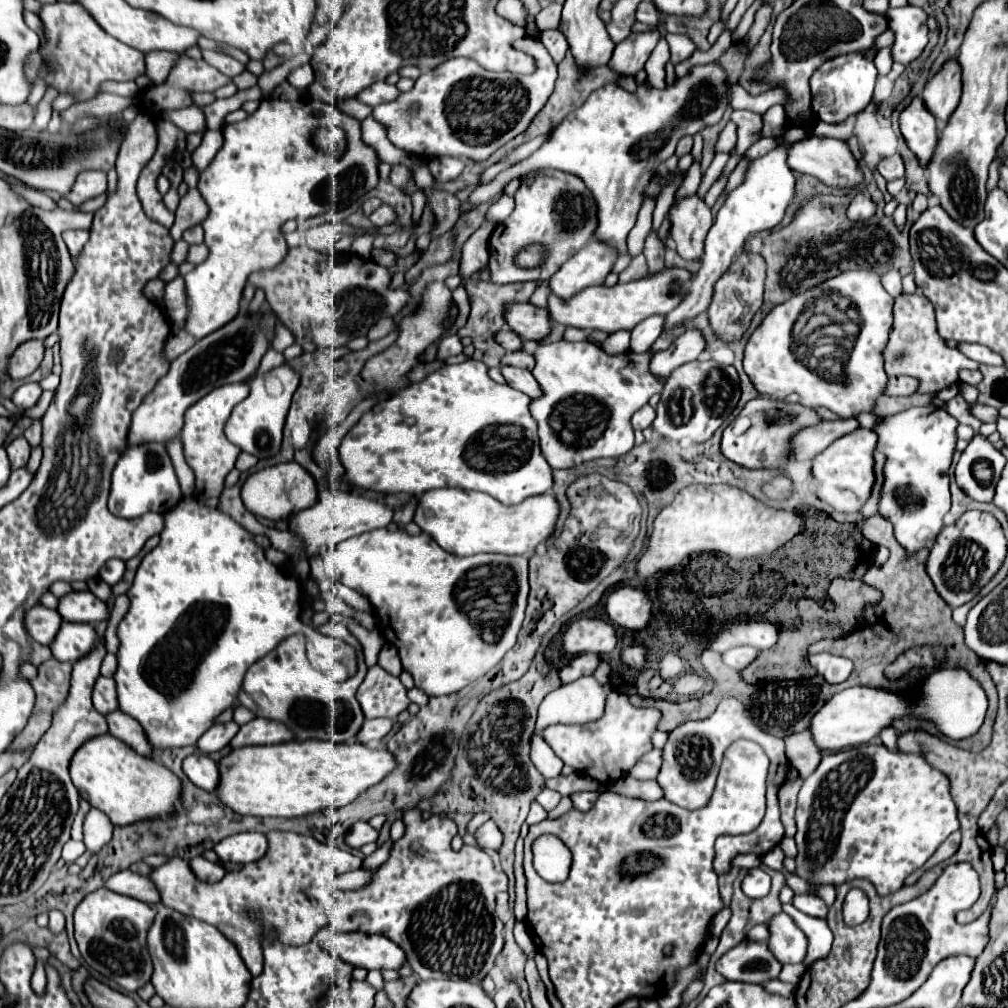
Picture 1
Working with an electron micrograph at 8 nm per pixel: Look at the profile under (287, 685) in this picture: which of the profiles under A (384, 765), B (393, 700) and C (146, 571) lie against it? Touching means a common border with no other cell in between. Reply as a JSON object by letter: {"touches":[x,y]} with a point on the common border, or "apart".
{"A":{"touches":[324,740]},"B":{"touches":[356,691]},"C":{"touches":[307,660]}}

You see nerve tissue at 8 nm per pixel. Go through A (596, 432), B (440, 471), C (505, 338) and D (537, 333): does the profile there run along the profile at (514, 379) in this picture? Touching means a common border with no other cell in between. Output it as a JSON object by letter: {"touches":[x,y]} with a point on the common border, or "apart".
{"A":{"touches":[539,385]},"B":{"touches":[519,390]},"C":"apart","D":"apart"}

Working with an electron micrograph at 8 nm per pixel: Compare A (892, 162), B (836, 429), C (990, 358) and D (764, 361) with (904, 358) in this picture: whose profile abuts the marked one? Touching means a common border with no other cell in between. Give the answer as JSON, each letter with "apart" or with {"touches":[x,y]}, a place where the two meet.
{"A":"apart","B":"apart","C":{"touches":[967,356]},"D":{"touches":[887,339]}}

